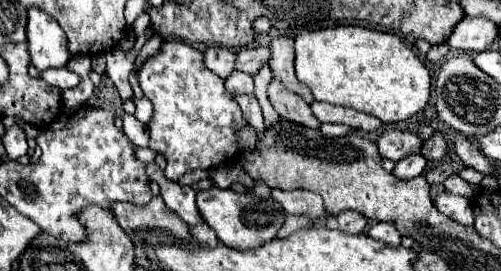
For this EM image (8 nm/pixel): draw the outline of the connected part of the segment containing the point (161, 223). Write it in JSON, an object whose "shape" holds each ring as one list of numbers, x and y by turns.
{"shape":[[155,195,147,205,119,201,111,205,111,211,123,229,165,229,179,239,189,239,187,225,163,203,159,195]]}

